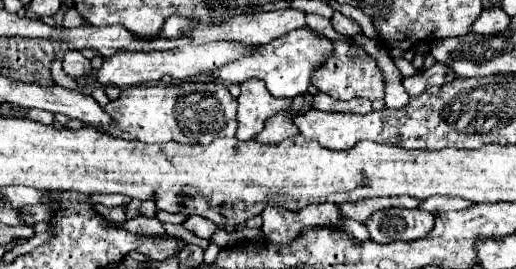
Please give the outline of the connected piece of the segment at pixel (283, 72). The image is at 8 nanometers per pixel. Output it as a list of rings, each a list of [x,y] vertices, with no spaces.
[[[305,26],[299,30],[291,30],[283,38],[277,38],[275,42],[259,46],[259,50],[253,56],[239,58],[239,60],[215,70],[211,76],[219,78],[221,82],[227,82],[227,84],[241,84],[249,78],[259,78],[267,84],[267,90],[275,98],[293,98],[293,96],[307,92],[307,88],[311,86],[313,72],[319,66],[323,66],[323,62],[327,62],[327,58],[331,58],[331,54],[335,54],[333,40],[329,40],[325,34],[315,32]]]

